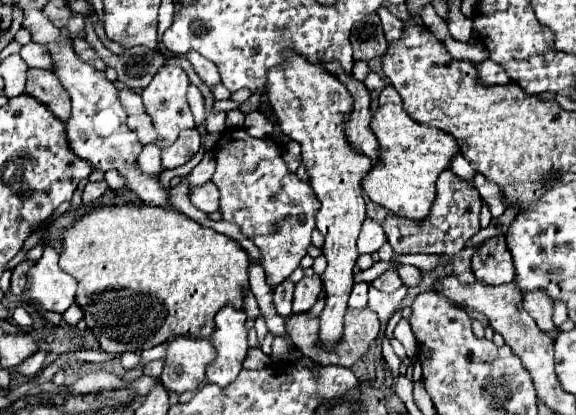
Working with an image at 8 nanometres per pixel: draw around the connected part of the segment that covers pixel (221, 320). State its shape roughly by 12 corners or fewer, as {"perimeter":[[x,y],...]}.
{"perimeter":[[226,306],[210,340],[206,380],[226,388],[248,352],[246,312]]}

